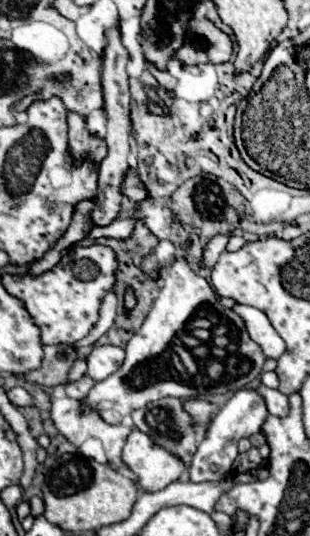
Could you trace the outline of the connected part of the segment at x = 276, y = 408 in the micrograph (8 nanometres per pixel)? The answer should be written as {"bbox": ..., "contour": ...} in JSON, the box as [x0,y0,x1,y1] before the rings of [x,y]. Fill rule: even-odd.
{"bbox":[258,385,290,417],"contour":[[[260,385],[258,391],[260,391],[262,397],[266,399],[266,405],[268,405],[270,415],[276,415],[276,417],[288,415],[290,403],[288,403],[288,397],[286,397],[286,395],[282,395],[278,389],[270,389],[270,387],[266,387],[266,385]]]}

